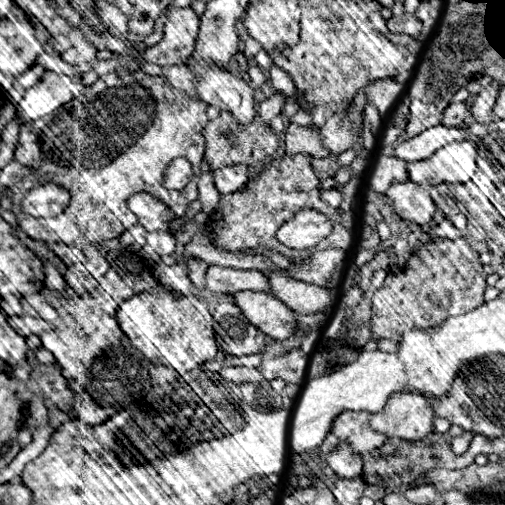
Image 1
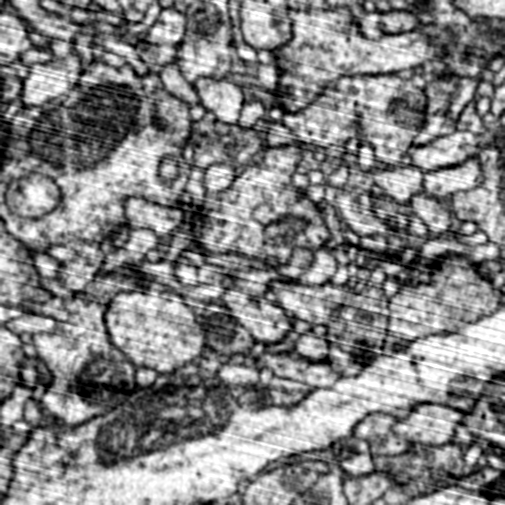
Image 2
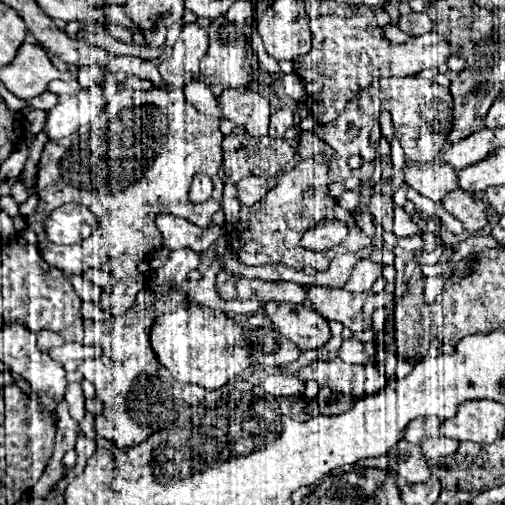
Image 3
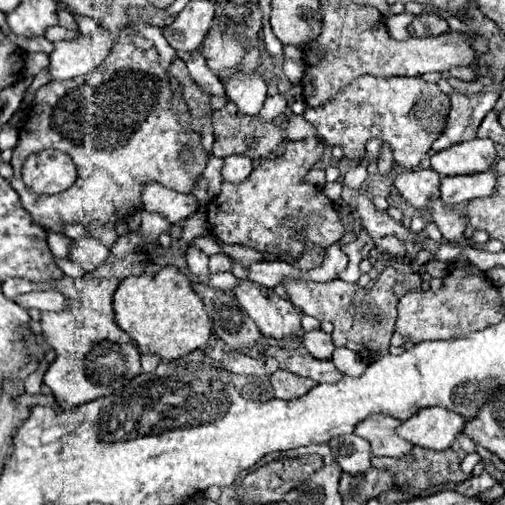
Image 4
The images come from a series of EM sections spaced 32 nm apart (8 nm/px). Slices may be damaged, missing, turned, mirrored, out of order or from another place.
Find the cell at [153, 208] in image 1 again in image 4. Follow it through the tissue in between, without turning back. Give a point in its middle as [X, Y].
[158, 199]

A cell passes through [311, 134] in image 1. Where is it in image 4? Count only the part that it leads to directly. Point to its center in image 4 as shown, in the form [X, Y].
[299, 128]

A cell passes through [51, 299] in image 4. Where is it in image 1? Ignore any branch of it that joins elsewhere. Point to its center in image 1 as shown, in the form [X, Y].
[24, 326]

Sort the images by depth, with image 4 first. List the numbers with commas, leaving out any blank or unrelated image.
4, 2, 3, 1

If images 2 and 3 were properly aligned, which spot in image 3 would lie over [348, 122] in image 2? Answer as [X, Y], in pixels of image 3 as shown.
[377, 127]

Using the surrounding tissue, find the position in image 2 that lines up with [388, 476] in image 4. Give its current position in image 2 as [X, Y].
[391, 475]

